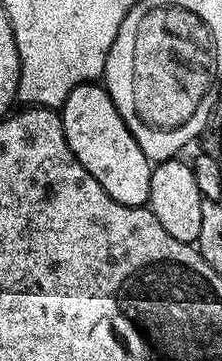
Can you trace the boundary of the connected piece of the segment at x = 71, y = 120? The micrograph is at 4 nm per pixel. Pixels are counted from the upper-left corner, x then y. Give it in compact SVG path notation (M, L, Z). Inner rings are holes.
M101 82L76 85L76 89L72 89L72 93L68 93L68 97L62 103L60 114L68 149L72 149L76 161L80 161L80 165L84 165L84 169L88 169L88 173L92 173L92 177L100 181L102 188L116 202L129 207L147 206L150 202L152 160L146 156L144 149L140 149L140 145L136 145L136 137L132 137L128 125L124 125L124 117L120 117L116 105L112 105L112 97L107 93L105 86Z

